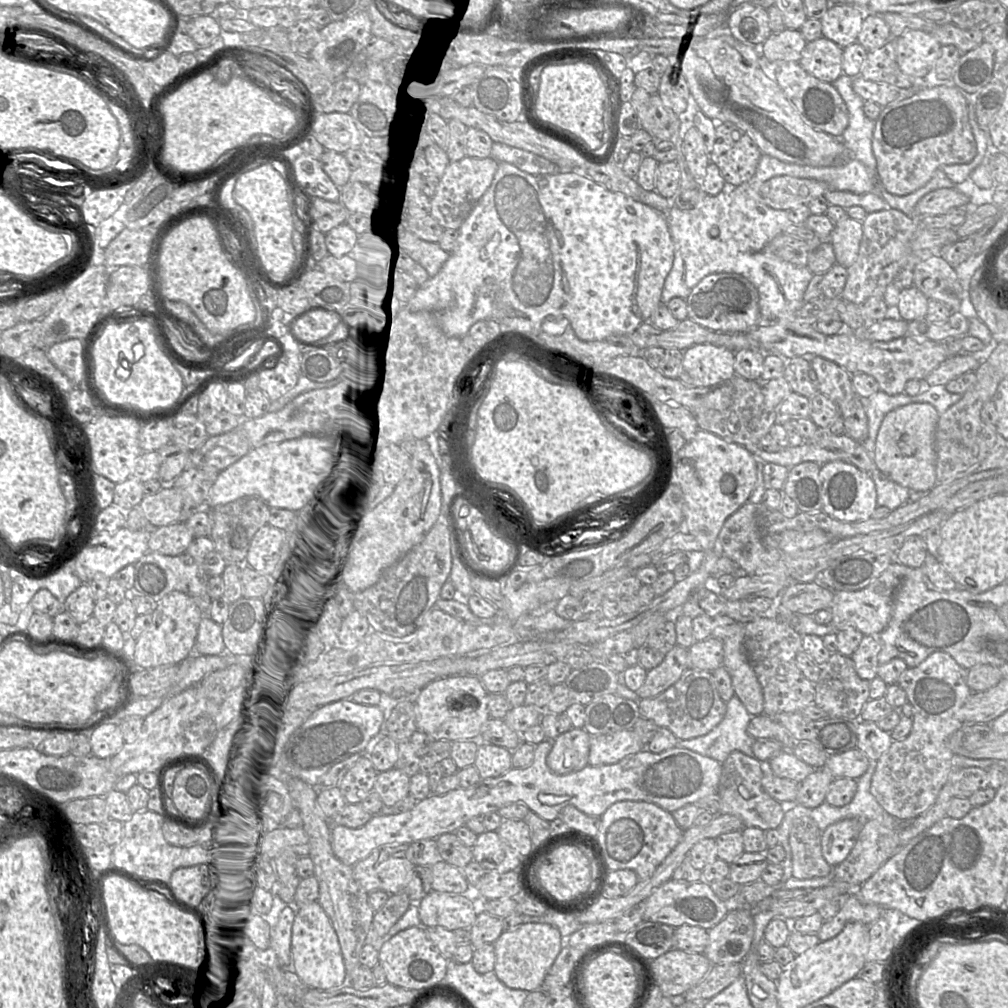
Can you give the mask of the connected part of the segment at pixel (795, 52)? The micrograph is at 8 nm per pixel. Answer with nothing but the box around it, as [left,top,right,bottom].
[759,28,807,62]

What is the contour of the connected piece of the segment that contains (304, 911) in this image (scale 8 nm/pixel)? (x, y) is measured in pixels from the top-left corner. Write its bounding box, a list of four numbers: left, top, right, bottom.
[291,901,346,990]

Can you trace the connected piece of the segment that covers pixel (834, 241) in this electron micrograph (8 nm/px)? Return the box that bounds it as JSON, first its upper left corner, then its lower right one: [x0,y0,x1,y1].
[829,214,862,268]

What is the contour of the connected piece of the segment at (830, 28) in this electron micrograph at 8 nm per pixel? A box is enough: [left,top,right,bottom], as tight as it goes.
[820,4,865,48]

